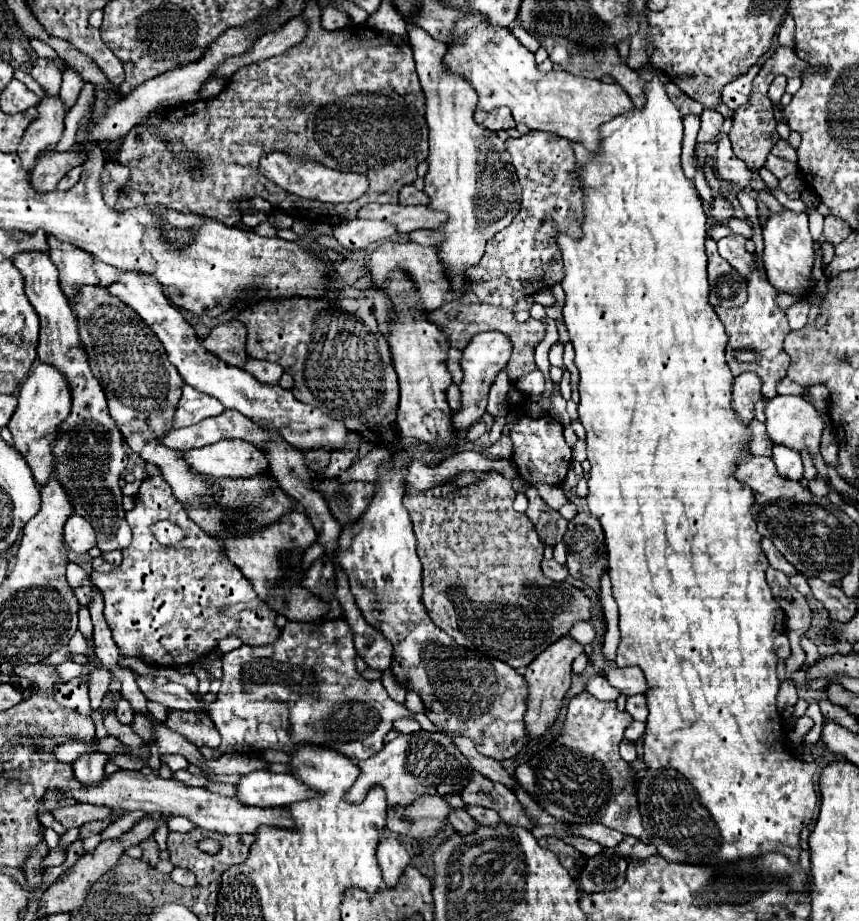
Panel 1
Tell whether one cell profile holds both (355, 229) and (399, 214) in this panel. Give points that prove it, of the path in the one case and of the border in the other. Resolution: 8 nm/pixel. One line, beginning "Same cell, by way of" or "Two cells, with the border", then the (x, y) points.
Two cells, with the border (357, 218), (370, 220), (385, 220), (388, 222), (392, 222), (393, 225), (396, 225), (397, 233)

